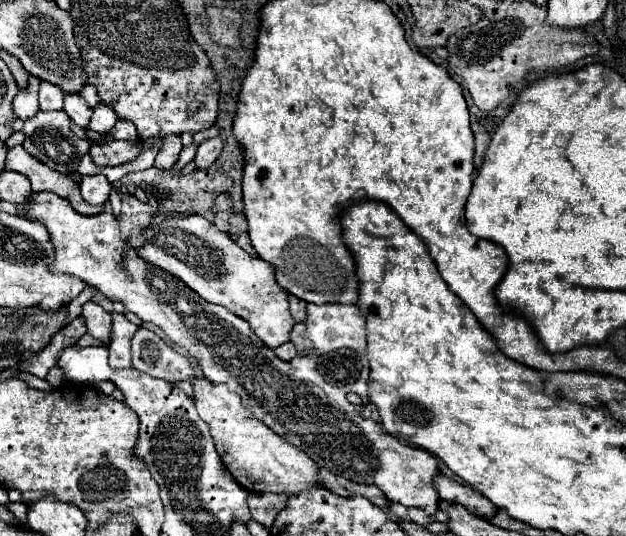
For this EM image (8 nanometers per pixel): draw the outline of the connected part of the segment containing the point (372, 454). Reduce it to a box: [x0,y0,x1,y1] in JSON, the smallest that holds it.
[19,192,441,516]

